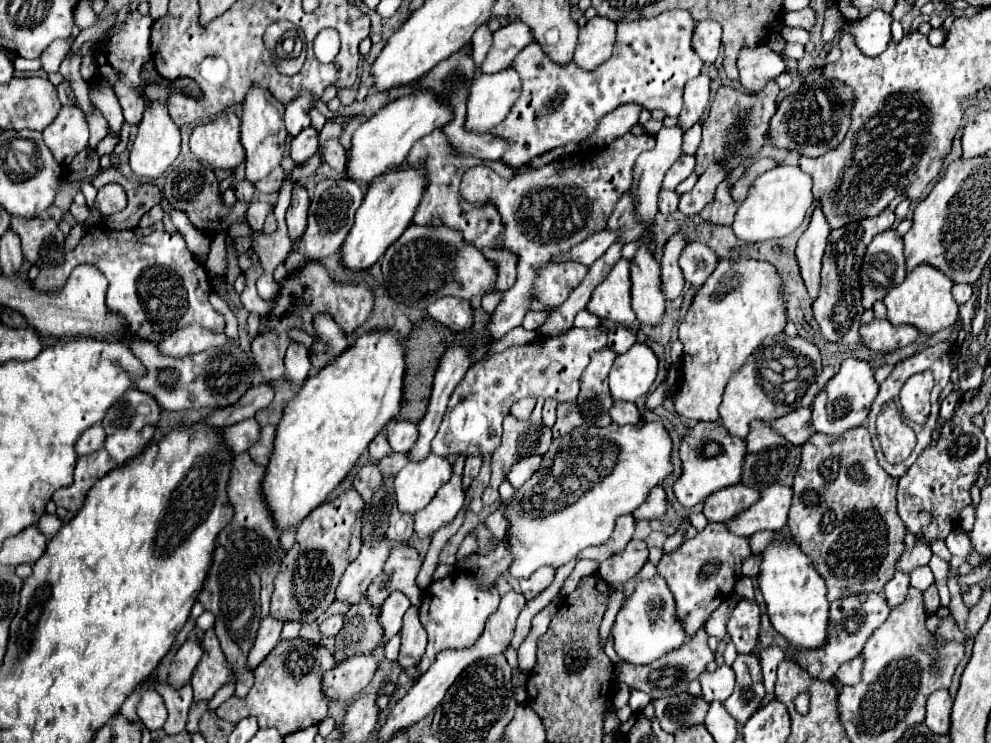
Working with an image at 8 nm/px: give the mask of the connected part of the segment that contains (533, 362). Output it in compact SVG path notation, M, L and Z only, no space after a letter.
M607 327L569 329L557 337L545 337L521 347L509 347L503 353L485 353L455 387L443 423L433 439L435 455L467 455L483 457L499 447L501 423L509 415L513 403L523 397L551 397L557 403L573 401L579 395L579 377L589 365L593 351L607 347Z

